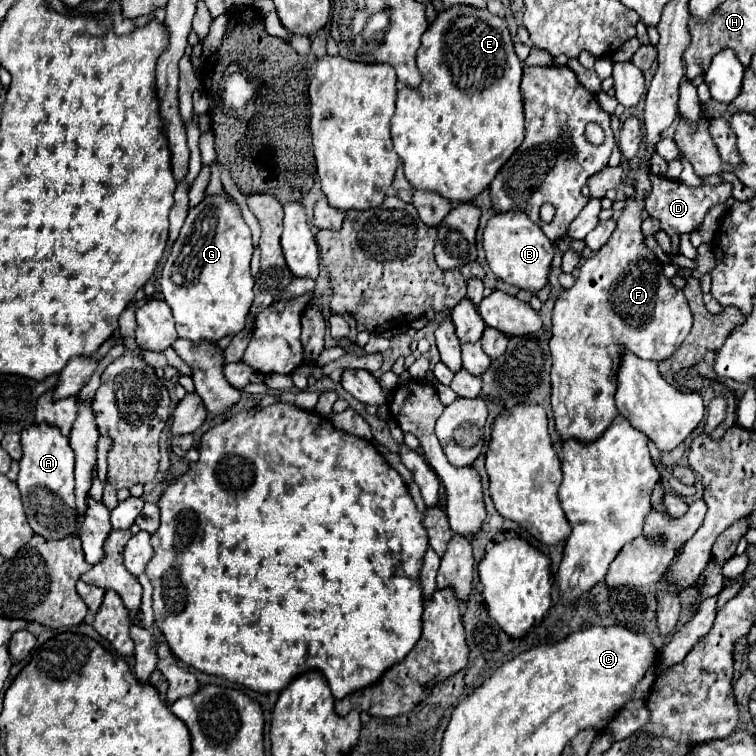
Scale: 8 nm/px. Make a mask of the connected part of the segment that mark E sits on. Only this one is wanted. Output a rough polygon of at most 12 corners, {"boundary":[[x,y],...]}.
{"boundary":[[464,6],[390,122],[412,188],[472,202],[524,140],[506,20]]}

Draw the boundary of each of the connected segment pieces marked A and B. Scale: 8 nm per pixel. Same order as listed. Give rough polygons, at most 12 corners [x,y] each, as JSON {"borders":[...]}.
{"borders":[[[58,428],[22,432],[18,488],[34,534],[76,530],[74,452]],[[524,212],[490,218],[482,246],[498,280],[538,294],[554,246]]]}

